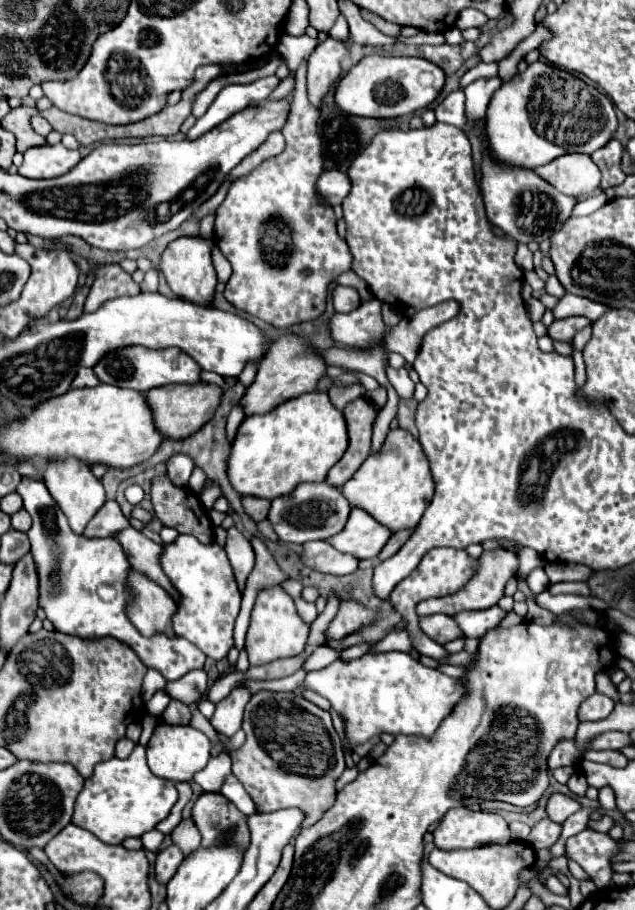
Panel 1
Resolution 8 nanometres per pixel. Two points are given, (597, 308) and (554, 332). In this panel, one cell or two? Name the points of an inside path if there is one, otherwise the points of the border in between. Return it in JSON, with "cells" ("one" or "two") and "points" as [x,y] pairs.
{"cells":"two","points":[[555,319],[564,319],[565,317],[572,316],[583,316],[587,319],[590,319],[592,322]]}

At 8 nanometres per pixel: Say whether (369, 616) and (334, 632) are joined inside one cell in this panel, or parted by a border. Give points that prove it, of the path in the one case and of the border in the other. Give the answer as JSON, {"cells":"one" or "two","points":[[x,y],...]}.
{"cells":"one","points":[[339,619]]}

